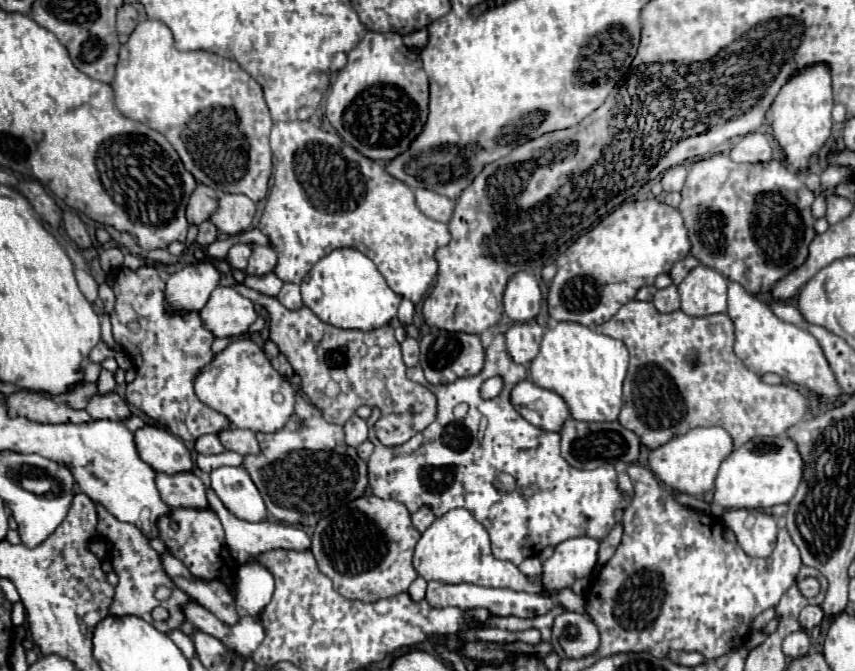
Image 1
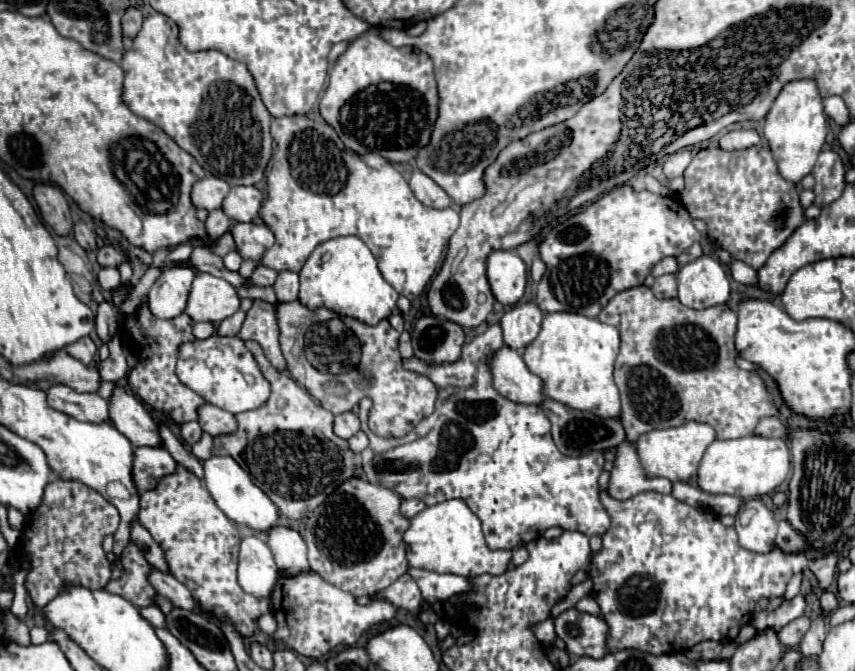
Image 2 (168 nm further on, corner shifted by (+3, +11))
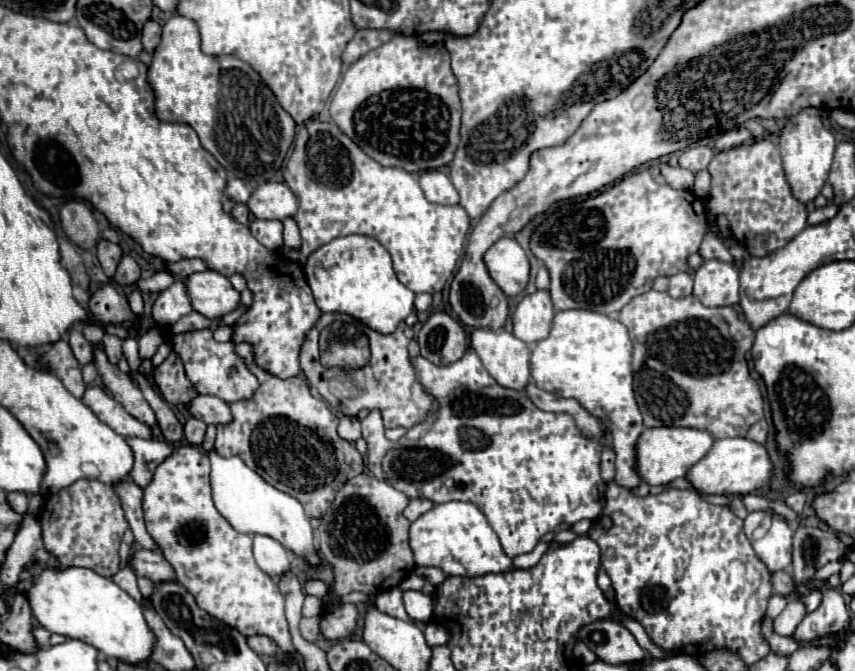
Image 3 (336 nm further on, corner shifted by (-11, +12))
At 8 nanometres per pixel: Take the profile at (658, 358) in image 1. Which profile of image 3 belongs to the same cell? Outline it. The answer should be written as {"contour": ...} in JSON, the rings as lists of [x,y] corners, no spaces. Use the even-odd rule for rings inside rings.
{"contour":[[[646,291],[622,307],[618,321],[630,331],[634,343],[632,369],[634,393],[644,417],[644,427],[692,427],[710,431],[714,439],[744,437],[748,427],[764,417],[764,399],[760,387],[746,367],[746,351],[754,343],[754,331],[734,311],[704,307],[694,295],[672,299],[668,293]]]}

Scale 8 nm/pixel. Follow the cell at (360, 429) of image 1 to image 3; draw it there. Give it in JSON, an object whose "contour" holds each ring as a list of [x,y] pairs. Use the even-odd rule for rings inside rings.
{"contour":[[[342,417],[338,425],[338,435],[350,443],[360,439],[360,421],[356,417]]]}

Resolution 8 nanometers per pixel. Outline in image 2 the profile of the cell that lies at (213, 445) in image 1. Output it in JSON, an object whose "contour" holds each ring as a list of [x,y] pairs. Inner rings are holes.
{"contour":[[[186,422],[182,424],[182,438],[188,442],[188,444],[196,444],[200,438],[202,438],[202,428],[198,422]]]}

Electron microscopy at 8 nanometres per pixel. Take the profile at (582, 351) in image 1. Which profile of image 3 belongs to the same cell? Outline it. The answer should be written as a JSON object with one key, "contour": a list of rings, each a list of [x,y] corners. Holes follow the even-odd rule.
{"contour":[[[572,309],[572,311],[558,311],[552,321],[552,331],[546,339],[538,341],[530,365],[532,365],[532,379],[538,387],[562,395],[564,399],[578,399],[586,411],[592,415],[598,415],[606,427],[610,427],[612,435],[612,447],[616,453],[616,477],[614,481],[620,487],[634,489],[640,483],[640,477],[636,473],[636,439],[644,431],[642,425],[642,415],[634,399],[634,389],[632,389],[632,341],[630,341],[629,331],[618,321],[618,313],[614,315],[602,315],[596,311],[586,311],[586,309]]]}

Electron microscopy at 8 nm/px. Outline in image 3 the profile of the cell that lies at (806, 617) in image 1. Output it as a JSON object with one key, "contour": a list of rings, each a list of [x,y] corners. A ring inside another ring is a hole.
{"contour":[[[790,597],[786,609],[774,619],[774,631],[776,631],[778,635],[792,637],[794,629],[796,629],[798,623],[804,619],[804,615],[806,615],[804,605],[802,605],[796,597]]]}

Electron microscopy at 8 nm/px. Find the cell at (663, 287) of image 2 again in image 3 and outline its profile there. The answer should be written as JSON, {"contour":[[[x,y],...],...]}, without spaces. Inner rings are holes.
{"contour":[[[688,271],[672,275],[670,277],[670,289],[668,289],[670,297],[686,297],[692,295],[692,275]]]}

